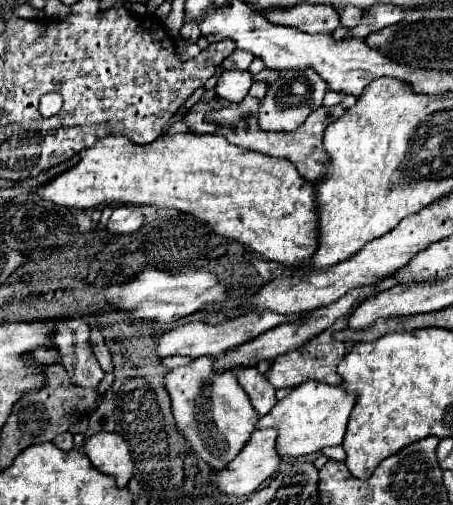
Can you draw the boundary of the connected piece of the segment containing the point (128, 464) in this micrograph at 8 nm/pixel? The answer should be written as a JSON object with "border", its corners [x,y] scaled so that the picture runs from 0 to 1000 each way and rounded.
{"border":[[[245,855],[205,859],[188,875],[188,899],[219,935],[254,943],[263,966],[280,962],[294,935],[294,911],[285,899],[285,883],[267,863]]]}

